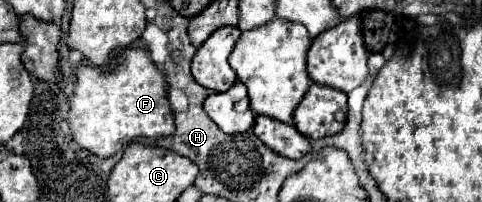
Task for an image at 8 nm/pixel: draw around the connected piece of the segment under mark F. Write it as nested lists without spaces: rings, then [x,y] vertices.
[[[129,47],[121,53],[117,59],[117,65],[113,71],[105,73],[101,67],[93,65],[79,65],[75,69],[75,91],[69,99],[69,115],[67,123],[73,135],[73,141],[87,149],[89,153],[107,159],[113,153],[121,151],[127,143],[131,143],[137,137],[147,137],[147,139],[159,139],[159,137],[169,137],[173,133],[173,111],[167,101],[167,79],[165,75],[155,67],[151,61],[149,53],[145,49],[135,49]]]

